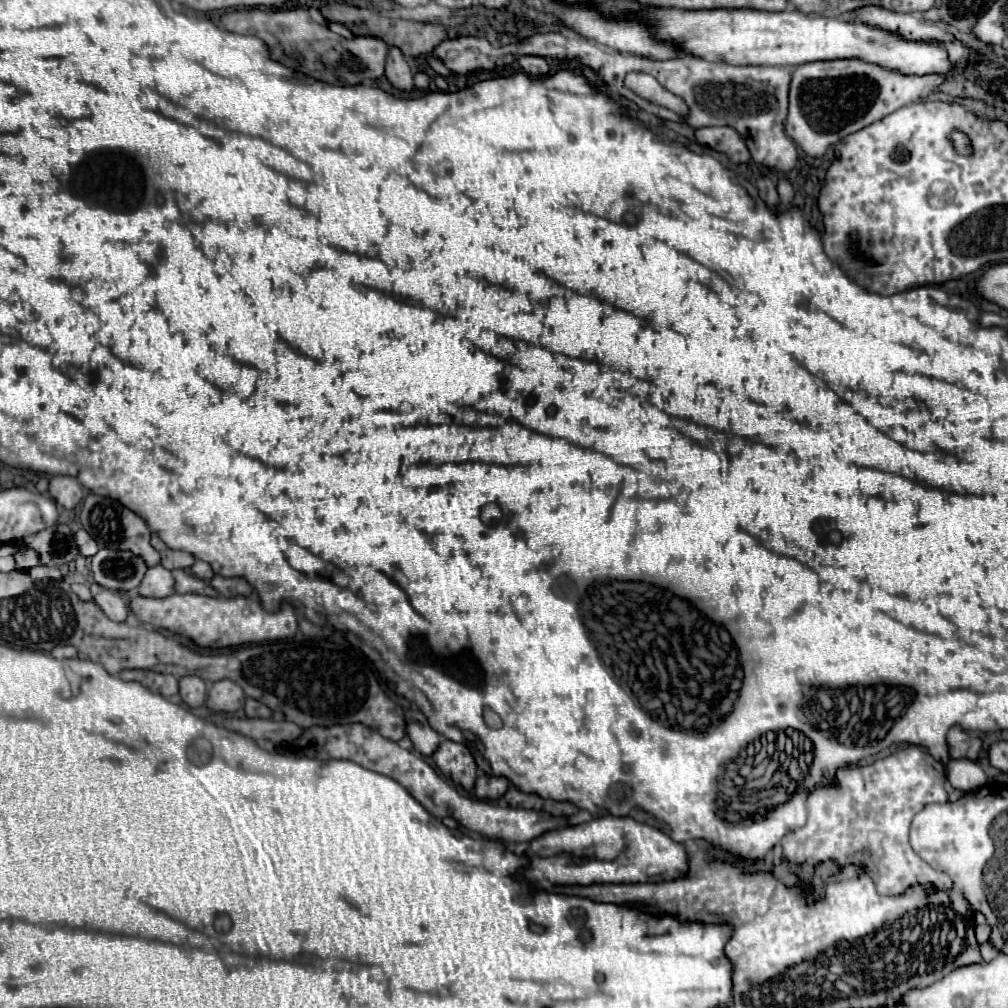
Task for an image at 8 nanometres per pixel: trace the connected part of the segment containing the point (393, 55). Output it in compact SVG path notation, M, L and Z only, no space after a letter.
M394 47L390 49L388 59L386 59L386 77L400 91L412 91L414 89L414 79L412 79L410 65L406 63L400 49L394 49Z

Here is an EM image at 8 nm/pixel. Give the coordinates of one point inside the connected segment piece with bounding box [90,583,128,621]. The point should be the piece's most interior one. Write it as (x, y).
(110, 602)

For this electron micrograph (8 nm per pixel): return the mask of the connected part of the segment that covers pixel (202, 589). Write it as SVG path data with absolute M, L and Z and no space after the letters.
M174 569L172 571L174 579L176 579L176 593L200 593L200 595L218 595L206 581L182 571L182 569Z

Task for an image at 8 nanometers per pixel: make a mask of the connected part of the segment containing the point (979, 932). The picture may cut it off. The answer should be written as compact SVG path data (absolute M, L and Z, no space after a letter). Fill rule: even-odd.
M974 913L974 923L976 923L976 927L974 927L976 941L982 945L982 943L986 943L988 937L990 937L990 925L988 925L988 921L984 919L982 913Z

